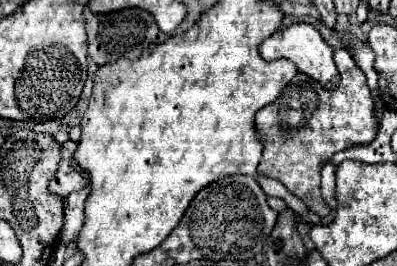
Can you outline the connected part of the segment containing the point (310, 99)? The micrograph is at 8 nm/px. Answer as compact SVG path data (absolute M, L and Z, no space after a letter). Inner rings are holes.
M346 48L334 52L334 62L342 74L336 90L324 90L312 78L298 74L282 90L274 104L258 110L256 132L264 142L258 174L274 178L286 186L306 208L318 216L326 216L330 208L320 194L320 170L328 158L338 150L346 150L360 144L370 144L378 132L378 120L374 114L374 100L370 96L364 72L354 64L354 58Z

